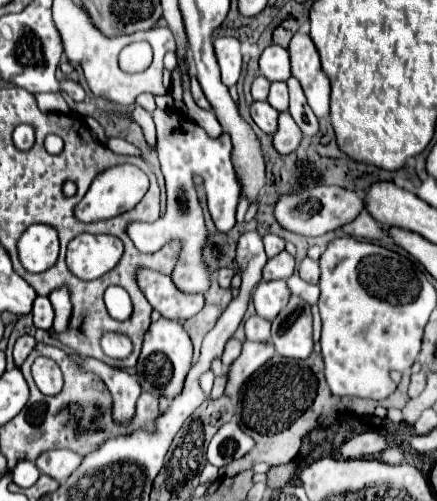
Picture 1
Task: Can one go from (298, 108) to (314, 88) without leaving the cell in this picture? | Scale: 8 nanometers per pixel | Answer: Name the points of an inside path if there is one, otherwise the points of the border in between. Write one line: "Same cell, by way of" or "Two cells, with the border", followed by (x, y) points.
Two cells, with the border (292, 77), (297, 78), (300, 82), (301, 88), (307, 97), (308, 105), (319, 120)

